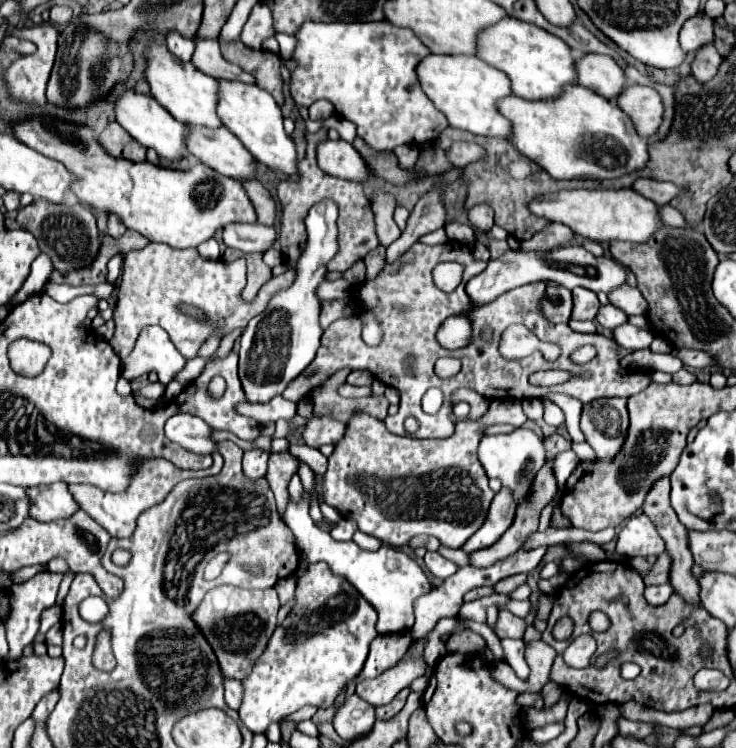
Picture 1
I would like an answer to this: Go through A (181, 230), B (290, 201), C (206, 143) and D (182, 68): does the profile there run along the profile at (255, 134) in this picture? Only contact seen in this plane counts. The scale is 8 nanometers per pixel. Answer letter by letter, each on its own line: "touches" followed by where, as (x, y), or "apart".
A: apart
B: touches (297, 174)
C: touches (240, 141)
D: touches (216, 102)

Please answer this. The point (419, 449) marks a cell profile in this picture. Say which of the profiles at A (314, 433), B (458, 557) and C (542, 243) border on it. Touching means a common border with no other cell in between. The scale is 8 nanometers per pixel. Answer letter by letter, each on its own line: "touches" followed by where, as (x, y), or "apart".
A: touches (343, 434)
B: touches (451, 547)
C: apart

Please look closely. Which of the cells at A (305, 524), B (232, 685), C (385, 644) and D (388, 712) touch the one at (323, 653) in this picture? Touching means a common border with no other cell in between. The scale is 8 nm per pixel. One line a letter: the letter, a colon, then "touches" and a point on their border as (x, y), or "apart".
A: touches (353, 589)
B: touches (242, 694)
C: touches (367, 656)
D: apart

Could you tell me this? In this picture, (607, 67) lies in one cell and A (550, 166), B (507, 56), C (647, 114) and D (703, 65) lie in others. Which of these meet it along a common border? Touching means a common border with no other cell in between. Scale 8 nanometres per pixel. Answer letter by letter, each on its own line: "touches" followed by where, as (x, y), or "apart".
A: touches (595, 92)
B: touches (575, 68)
C: touches (620, 93)
D: apart

